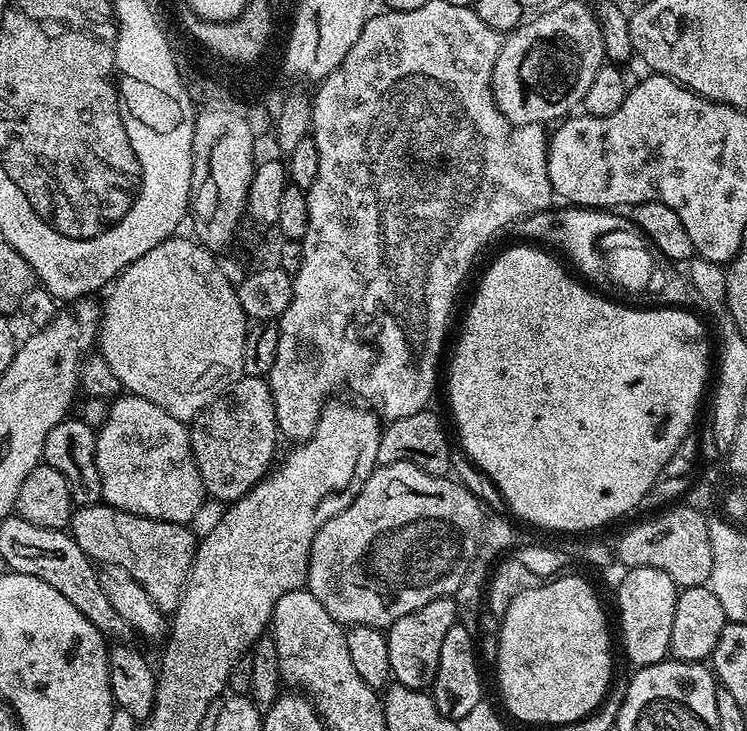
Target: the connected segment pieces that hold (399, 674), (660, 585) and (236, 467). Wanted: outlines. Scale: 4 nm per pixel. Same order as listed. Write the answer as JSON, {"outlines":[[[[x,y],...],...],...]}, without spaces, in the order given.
{"outlines":[[[[443,596],[434,602],[426,602],[422,610],[414,610],[414,614],[406,614],[388,626],[386,635],[392,680],[402,686],[427,689],[438,670],[438,650],[442,650],[442,638],[446,638],[446,630],[450,630],[454,623],[456,623],[455,602],[452,598]]],[[[630,568],[623,573],[616,604],[620,607],[620,632],[624,635],[624,652],[636,668],[656,664],[669,655],[670,629],[674,626],[674,610],[678,585],[662,570]]],[[[241,376],[228,387],[227,392],[197,414],[196,419],[191,421],[188,437],[205,493],[211,499],[213,496],[221,500],[224,506],[241,500],[268,475],[277,459],[278,429],[274,398],[267,379],[262,376]]]]}

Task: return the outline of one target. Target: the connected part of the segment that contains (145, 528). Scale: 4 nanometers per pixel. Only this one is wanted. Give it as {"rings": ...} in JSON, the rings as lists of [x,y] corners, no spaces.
{"rings":[[[103,502],[77,507],[70,525],[70,534],[93,562],[126,569],[165,614],[175,612],[182,602],[198,543],[192,530],[186,524],[130,514]]]}

